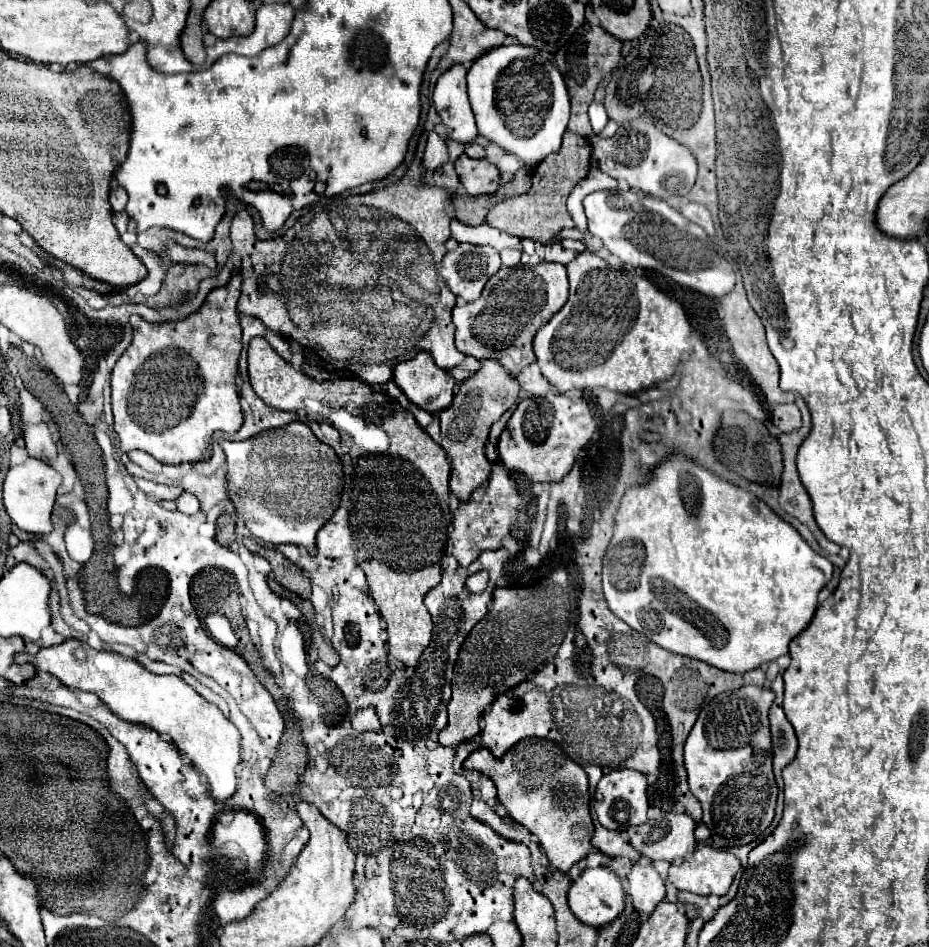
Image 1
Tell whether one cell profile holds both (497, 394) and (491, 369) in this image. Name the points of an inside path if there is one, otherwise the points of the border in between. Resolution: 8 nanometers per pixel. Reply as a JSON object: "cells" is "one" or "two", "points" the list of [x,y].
{"cells":"one","points":[[489,382]]}

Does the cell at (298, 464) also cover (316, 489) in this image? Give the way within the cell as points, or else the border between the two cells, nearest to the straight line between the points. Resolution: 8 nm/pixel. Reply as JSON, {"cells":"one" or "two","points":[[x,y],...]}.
{"cells":"one","points":[[320,471]]}

